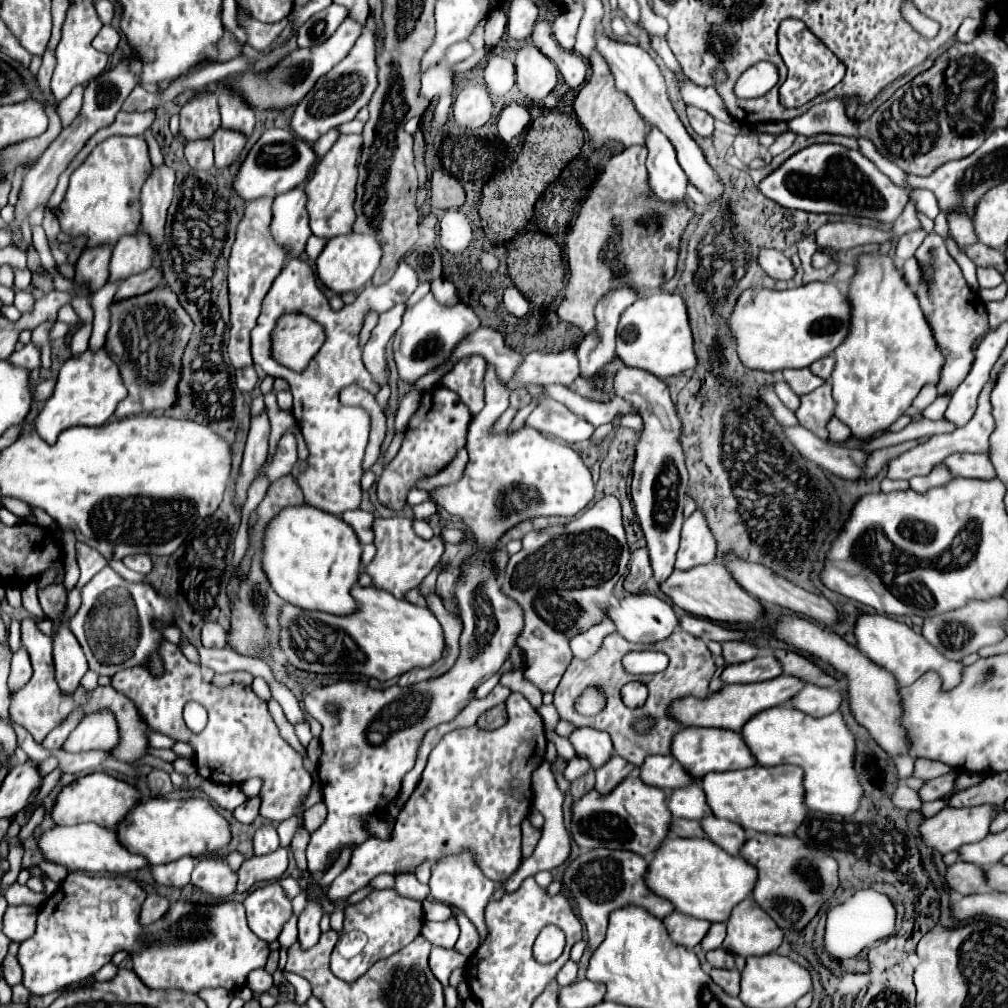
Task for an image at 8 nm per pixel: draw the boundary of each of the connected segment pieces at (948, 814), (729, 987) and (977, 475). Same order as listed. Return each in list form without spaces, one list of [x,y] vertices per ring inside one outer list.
[[[993,805],[979,807],[945,807],[933,817],[919,823],[919,835],[923,843],[939,853],[957,851],[961,845],[977,843],[989,831],[993,817]]]
[[[711,969],[709,971],[711,979],[721,985],[729,995],[739,995],[739,981],[741,981],[741,973],[737,969]]]
[[[955,453],[943,461],[943,465],[955,477],[973,477],[973,479],[993,479],[995,469],[985,453]]]

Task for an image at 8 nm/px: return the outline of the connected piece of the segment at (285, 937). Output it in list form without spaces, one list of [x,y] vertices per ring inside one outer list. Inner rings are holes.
[[[293,913],[291,919],[283,925],[283,931],[281,931],[281,935],[279,935],[279,943],[281,943],[283,947],[289,947],[289,945],[295,943],[295,941],[297,941],[297,915]]]

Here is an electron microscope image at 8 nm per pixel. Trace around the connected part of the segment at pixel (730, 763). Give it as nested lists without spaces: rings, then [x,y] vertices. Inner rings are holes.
[[[685,727],[671,741],[671,757],[675,757],[693,781],[703,779],[711,771],[733,771],[753,767],[755,759],[749,753],[745,741],[739,733],[727,729],[707,729],[707,727]]]

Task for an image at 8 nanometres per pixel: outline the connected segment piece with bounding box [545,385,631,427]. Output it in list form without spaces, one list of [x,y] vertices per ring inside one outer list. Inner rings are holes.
[[[549,385],[545,387],[545,393],[549,397],[553,397],[555,401],[561,401],[567,409],[573,409],[573,413],[585,417],[591,425],[599,427],[603,423],[609,423],[613,421],[613,417],[617,413],[623,413],[627,415],[631,411],[631,405],[625,403],[621,397],[613,397],[611,401],[593,401],[593,399],[587,399],[587,397],[581,397],[577,393],[573,393],[571,389],[567,387],[559,387],[559,385]]]

